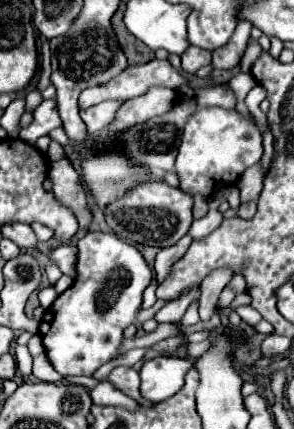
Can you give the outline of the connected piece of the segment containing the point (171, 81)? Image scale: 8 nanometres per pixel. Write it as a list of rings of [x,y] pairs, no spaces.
[[[151,60],[139,66],[127,66],[109,84],[87,88],[79,96],[79,108],[95,106],[103,100],[129,100],[145,94],[153,86],[179,88],[187,80],[169,64],[169,60]]]

